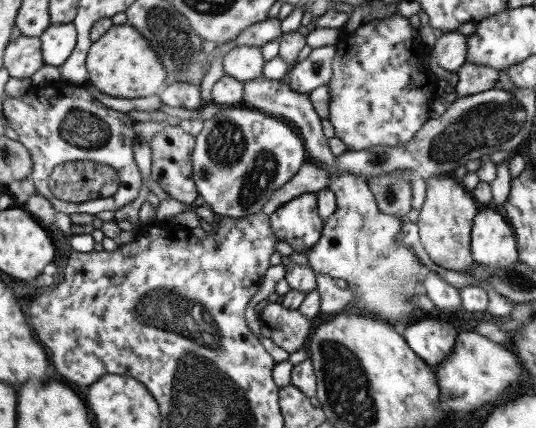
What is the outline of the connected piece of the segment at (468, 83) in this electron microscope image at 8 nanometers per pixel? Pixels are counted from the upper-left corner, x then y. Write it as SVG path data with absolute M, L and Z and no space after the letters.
M464 62L456 71L458 81L453 86L456 97L472 96L497 86L499 71L474 62Z

